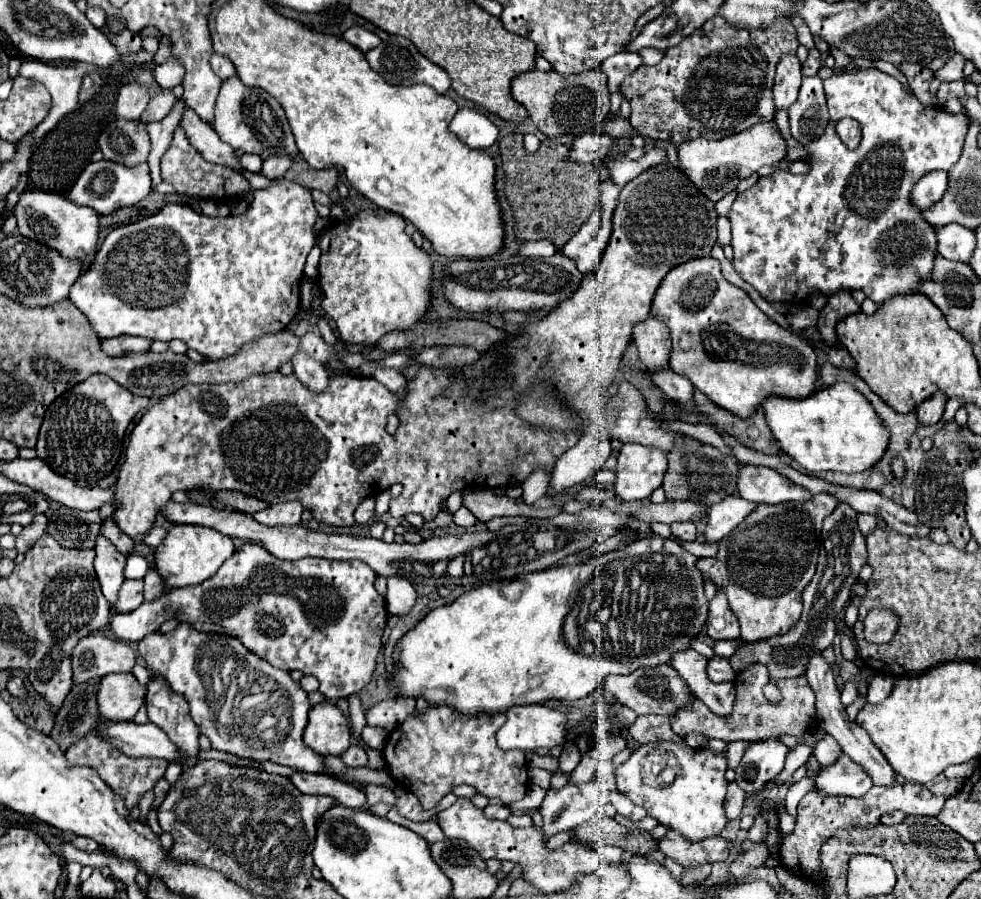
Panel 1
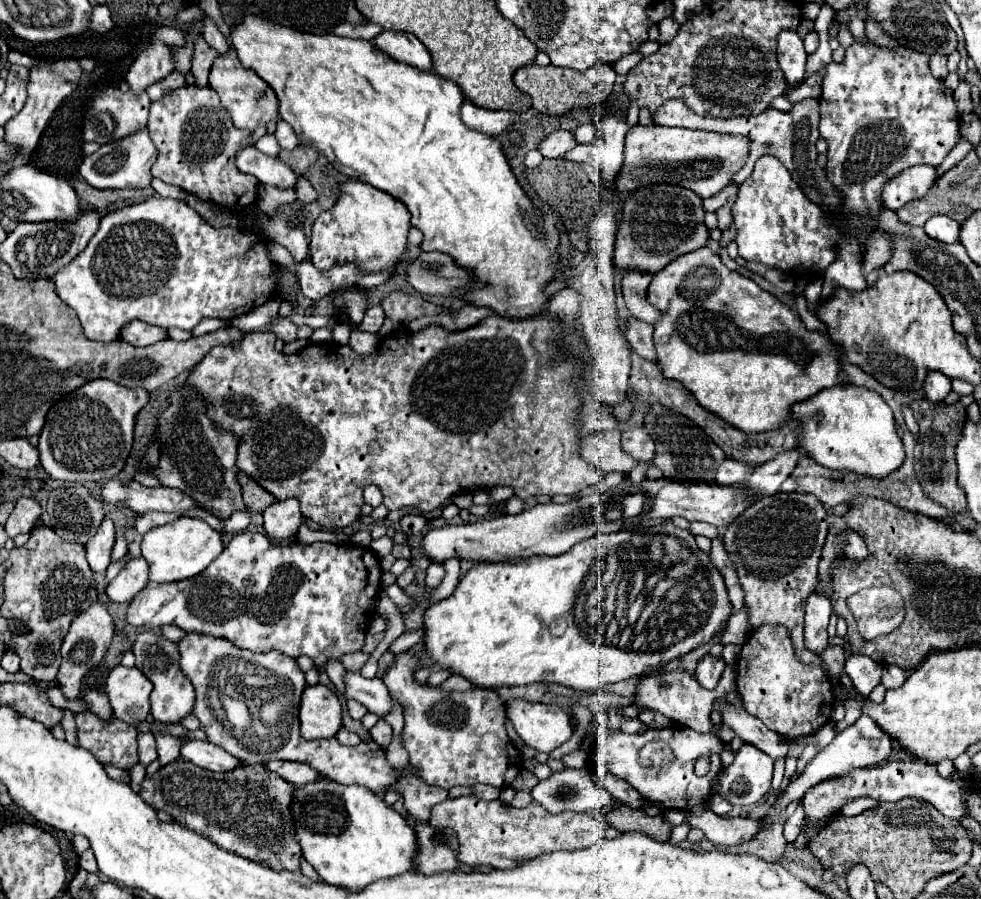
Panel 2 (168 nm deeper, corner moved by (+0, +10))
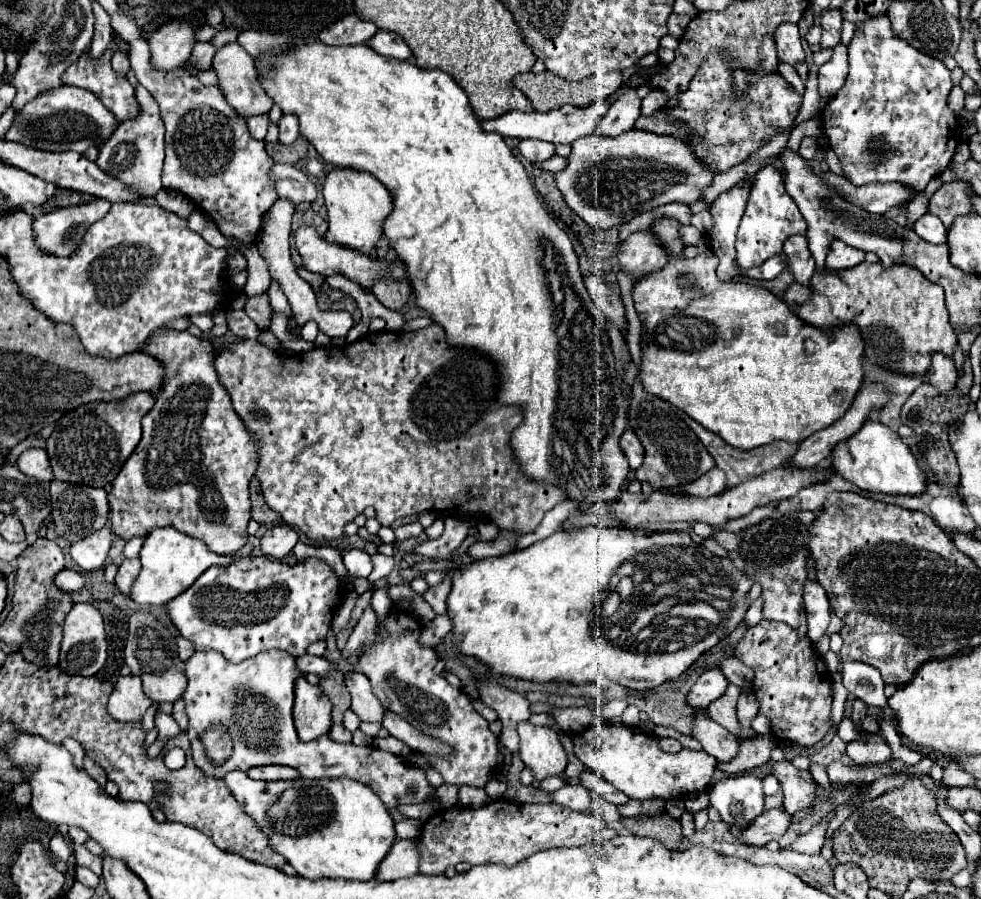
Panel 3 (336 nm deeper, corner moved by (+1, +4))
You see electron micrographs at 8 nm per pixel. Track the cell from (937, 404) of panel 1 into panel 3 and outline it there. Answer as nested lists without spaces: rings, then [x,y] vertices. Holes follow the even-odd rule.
[[[936,352],[932,358],[932,366],[928,370],[928,384],[946,394],[946,392],[954,390],[956,380],[958,380],[958,374],[954,368],[954,362],[944,358],[940,352]]]

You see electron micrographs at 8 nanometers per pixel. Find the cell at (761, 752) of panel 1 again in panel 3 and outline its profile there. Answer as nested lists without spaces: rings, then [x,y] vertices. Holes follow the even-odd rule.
[[[738,774],[728,776],[716,782],[708,790],[710,806],[714,806],[722,820],[730,826],[740,824],[738,828],[746,828],[744,824],[752,822],[758,814],[762,814],[764,806],[764,790],[762,778],[754,774]]]

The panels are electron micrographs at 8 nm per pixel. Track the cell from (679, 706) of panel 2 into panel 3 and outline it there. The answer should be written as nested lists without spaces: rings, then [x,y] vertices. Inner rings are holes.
[[[694,710],[692,724],[694,724],[694,728],[692,728],[694,738],[718,762],[730,762],[738,754],[738,742],[734,738],[734,734],[730,734],[724,726],[714,722],[708,716],[708,710],[702,710],[702,714],[698,714],[698,710]]]

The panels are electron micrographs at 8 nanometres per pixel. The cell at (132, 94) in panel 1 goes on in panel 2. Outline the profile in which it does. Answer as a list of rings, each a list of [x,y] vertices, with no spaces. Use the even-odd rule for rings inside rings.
[[[153,40],[129,68],[127,84],[131,86],[131,92],[143,92],[149,84],[163,80],[173,70],[173,48],[161,40]]]

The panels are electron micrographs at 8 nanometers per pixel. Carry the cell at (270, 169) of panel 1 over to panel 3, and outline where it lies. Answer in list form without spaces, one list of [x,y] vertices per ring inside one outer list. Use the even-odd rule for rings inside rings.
[[[284,114],[278,122],[280,128],[280,142],[282,144],[294,144],[298,138],[298,120],[292,114]]]

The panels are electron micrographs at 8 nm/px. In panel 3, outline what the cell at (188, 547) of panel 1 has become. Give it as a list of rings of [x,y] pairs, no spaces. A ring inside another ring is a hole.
[[[166,526],[166,528],[152,530],[144,538],[140,560],[142,560],[142,572],[134,582],[132,600],[142,606],[150,606],[150,604],[160,606],[160,604],[166,604],[168,600],[176,598],[184,590],[188,590],[200,578],[200,574],[206,572],[210,566],[224,564],[226,558],[208,550],[208,546],[202,540],[182,534],[180,530],[174,530],[172,526],[170,528]]]

